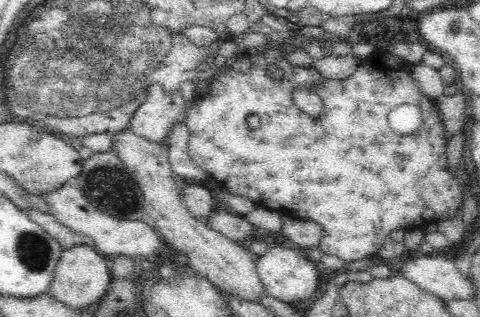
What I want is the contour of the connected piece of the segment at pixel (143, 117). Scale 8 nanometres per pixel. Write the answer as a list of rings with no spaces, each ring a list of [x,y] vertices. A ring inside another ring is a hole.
[[[153,84],[147,99],[132,115],[129,128],[150,142],[164,142],[172,127],[181,122],[188,105],[180,90],[167,93],[161,84]]]

